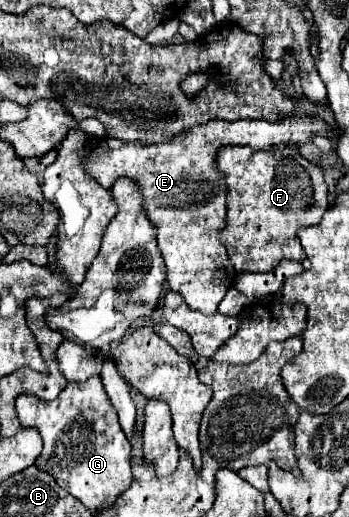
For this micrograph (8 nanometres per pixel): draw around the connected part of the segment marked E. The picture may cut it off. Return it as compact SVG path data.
M302 116L280 122L208 120L158 144L105 137L82 162L82 170L104 188L112 188L118 178L128 178L140 188L144 200L142 206L156 230L158 248L166 262L166 282L172 290L184 296L190 308L214 314L220 300L234 284L234 266L218 240L218 230L226 224L226 184L214 166L218 148L224 144L248 144L254 150L276 150L284 144L300 146L314 134L330 134L320 118Z

